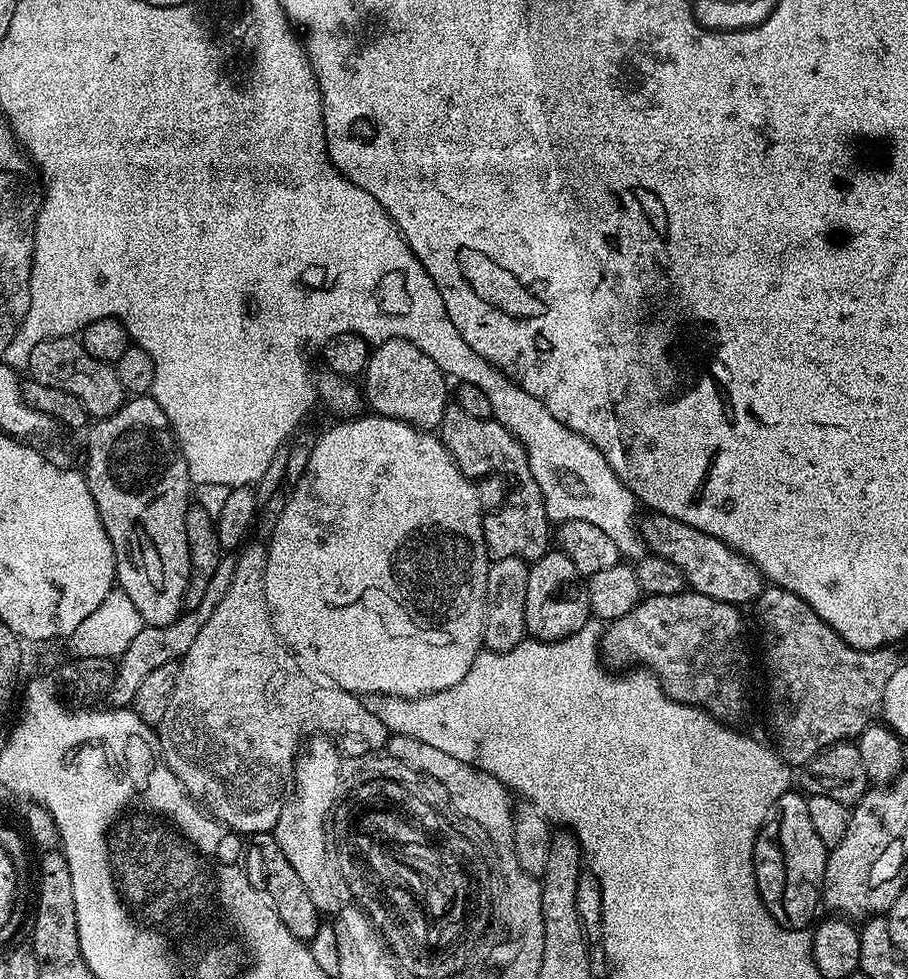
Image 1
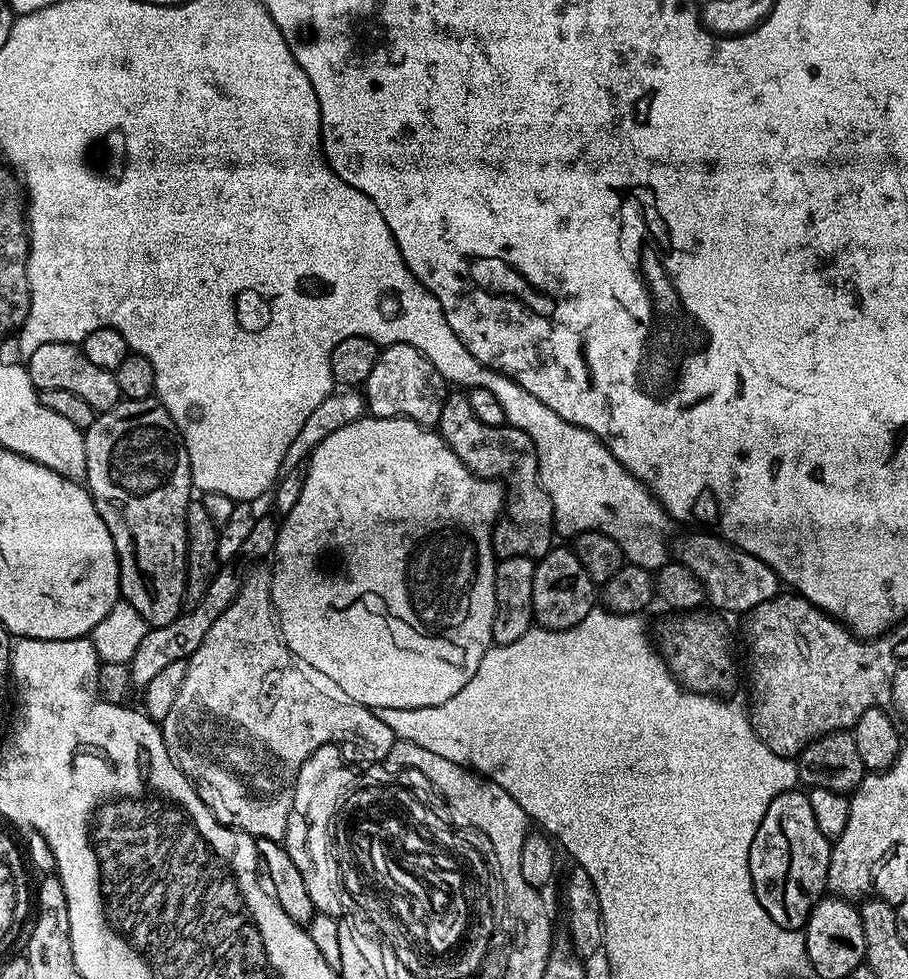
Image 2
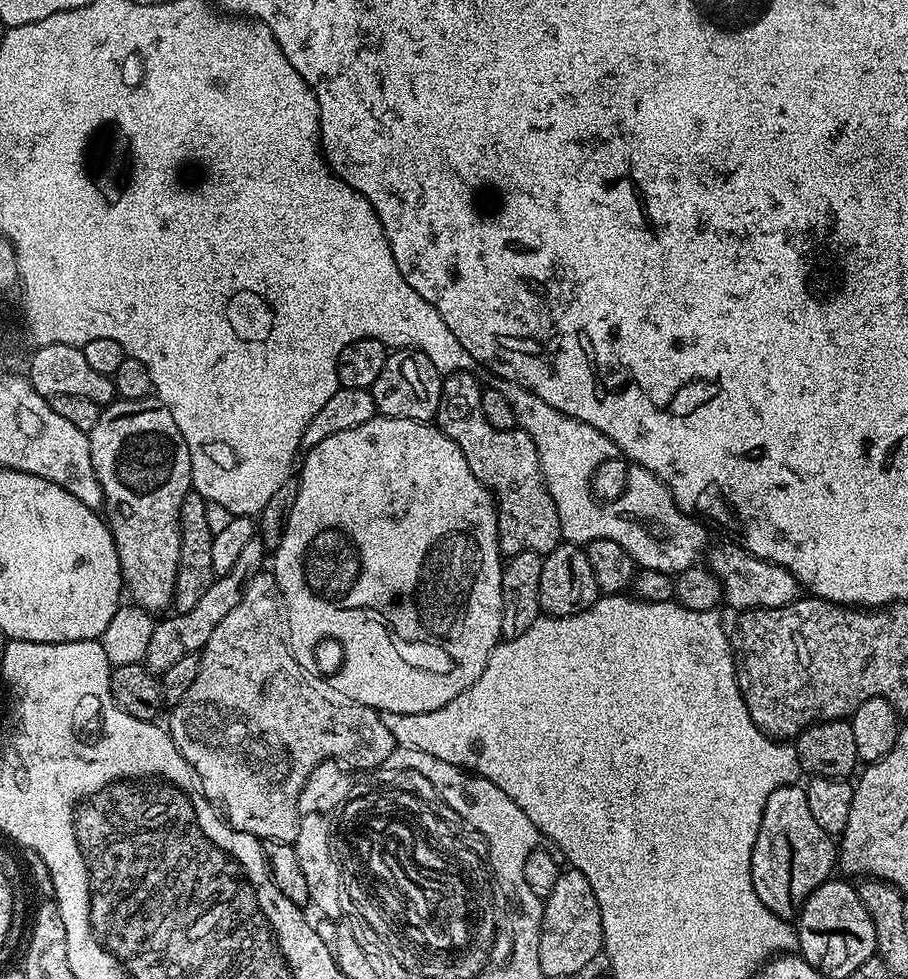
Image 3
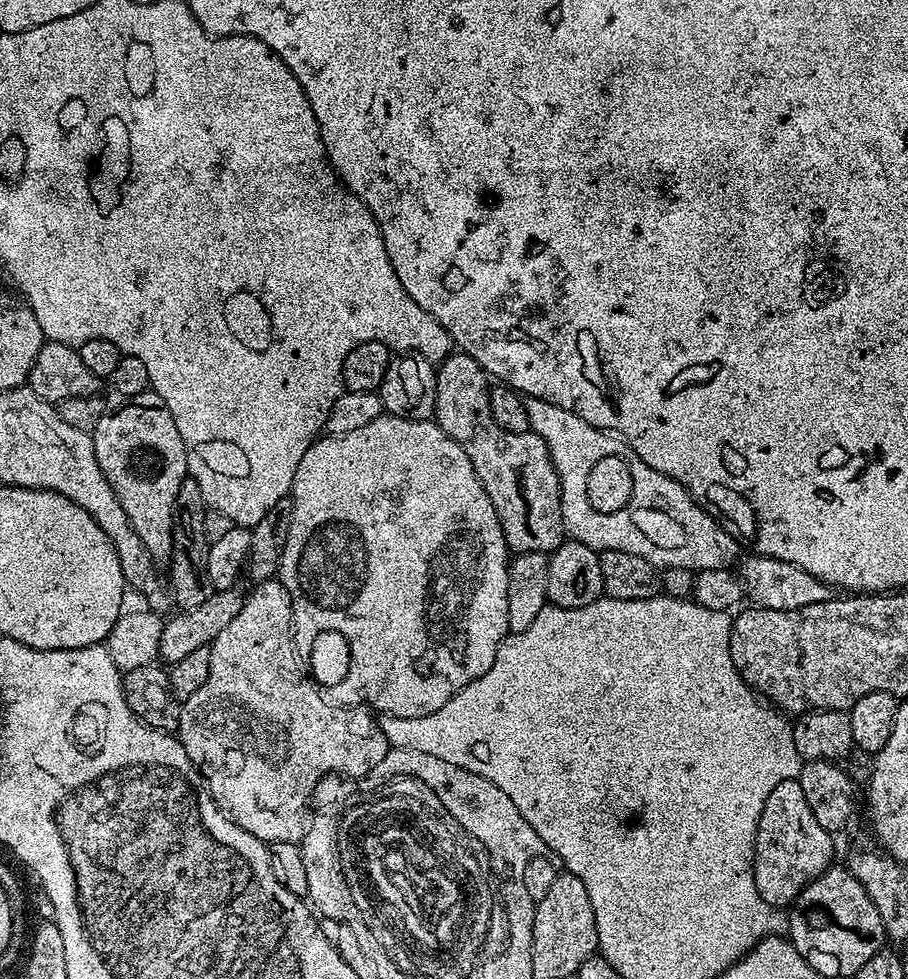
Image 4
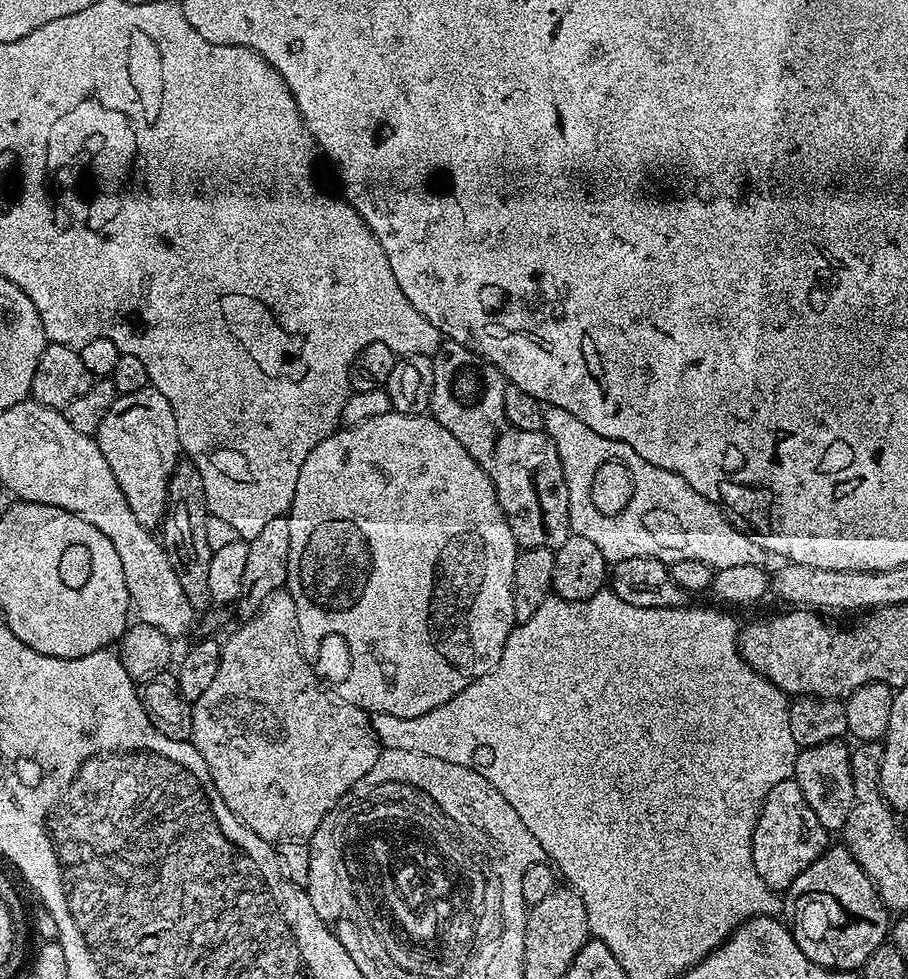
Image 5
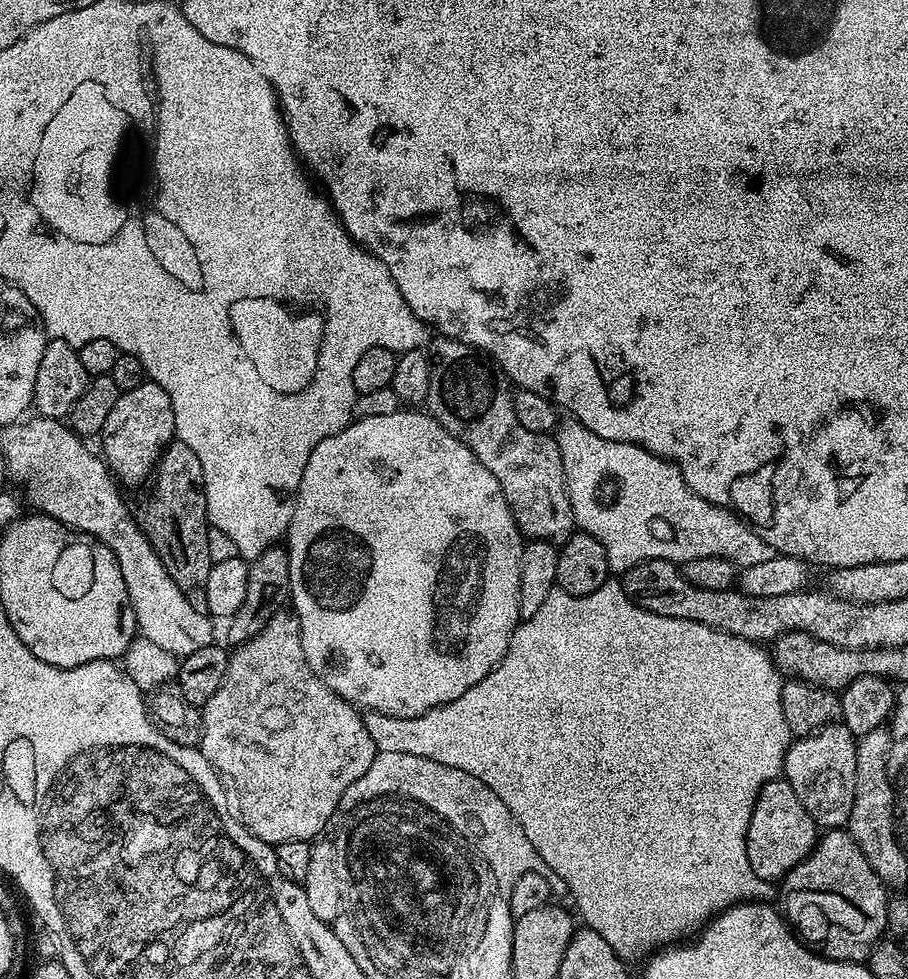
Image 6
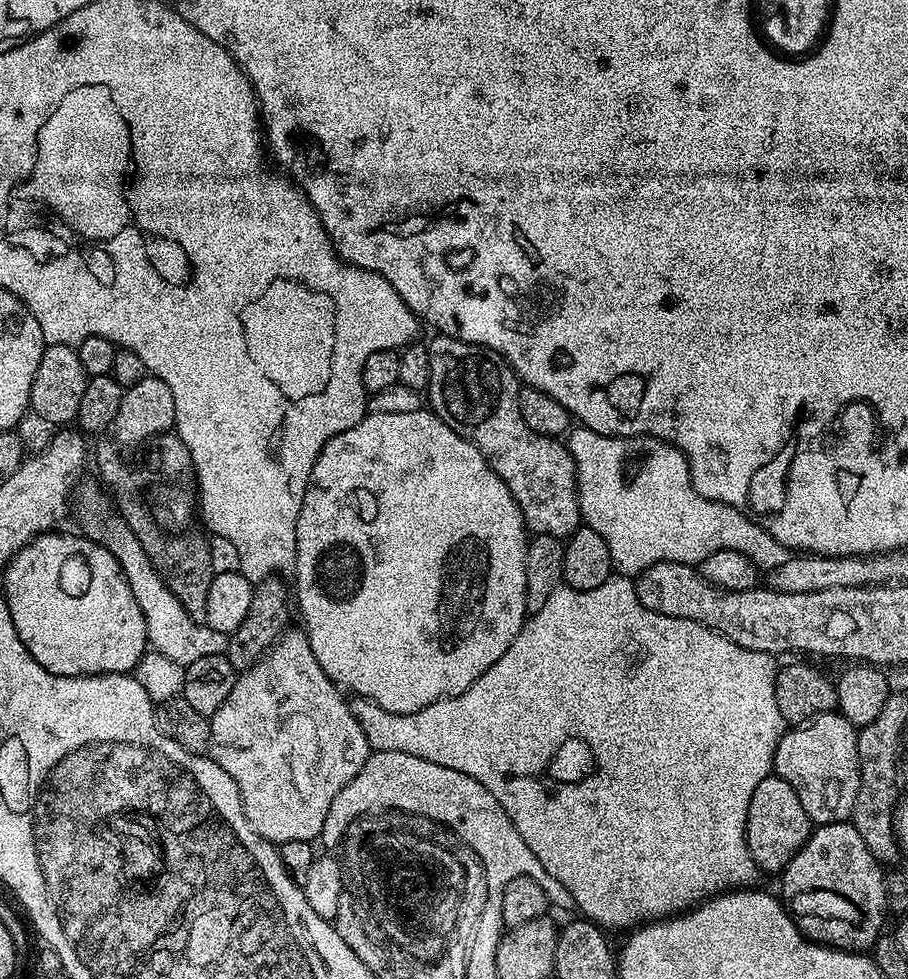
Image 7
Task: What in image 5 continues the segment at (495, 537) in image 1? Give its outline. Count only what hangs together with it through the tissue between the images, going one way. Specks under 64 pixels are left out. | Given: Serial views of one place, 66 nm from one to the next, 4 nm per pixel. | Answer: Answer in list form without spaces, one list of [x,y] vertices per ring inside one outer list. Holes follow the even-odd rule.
[[[445,339],[435,356],[431,357],[434,370],[434,386],[432,387],[432,402],[430,415],[437,420],[486,470],[486,478],[496,491],[498,506],[502,506],[502,514],[514,534],[517,545],[525,548],[560,548],[562,542],[570,535],[568,527],[568,491],[566,478],[562,470],[562,462],[558,458],[558,450],[552,439],[542,432],[527,432],[510,426],[506,414],[502,410],[502,394],[504,393],[505,378],[491,362],[484,360],[472,349],[458,342]]]

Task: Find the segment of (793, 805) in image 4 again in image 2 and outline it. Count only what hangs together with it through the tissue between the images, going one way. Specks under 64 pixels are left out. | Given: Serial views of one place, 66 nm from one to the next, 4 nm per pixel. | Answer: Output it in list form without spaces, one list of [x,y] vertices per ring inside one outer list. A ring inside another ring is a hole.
[[[807,791],[783,792],[774,798],[774,802],[770,802],[770,810],[766,810],[766,818],[762,818],[758,834],[754,834],[754,842],[750,846],[750,878],[754,882],[754,894],[758,894],[758,902],[766,906],[766,914],[770,914],[778,926],[800,930],[808,923],[814,906],[828,887],[831,853],[832,844],[822,830],[818,830],[818,822],[814,822],[814,810],[810,810]]]

